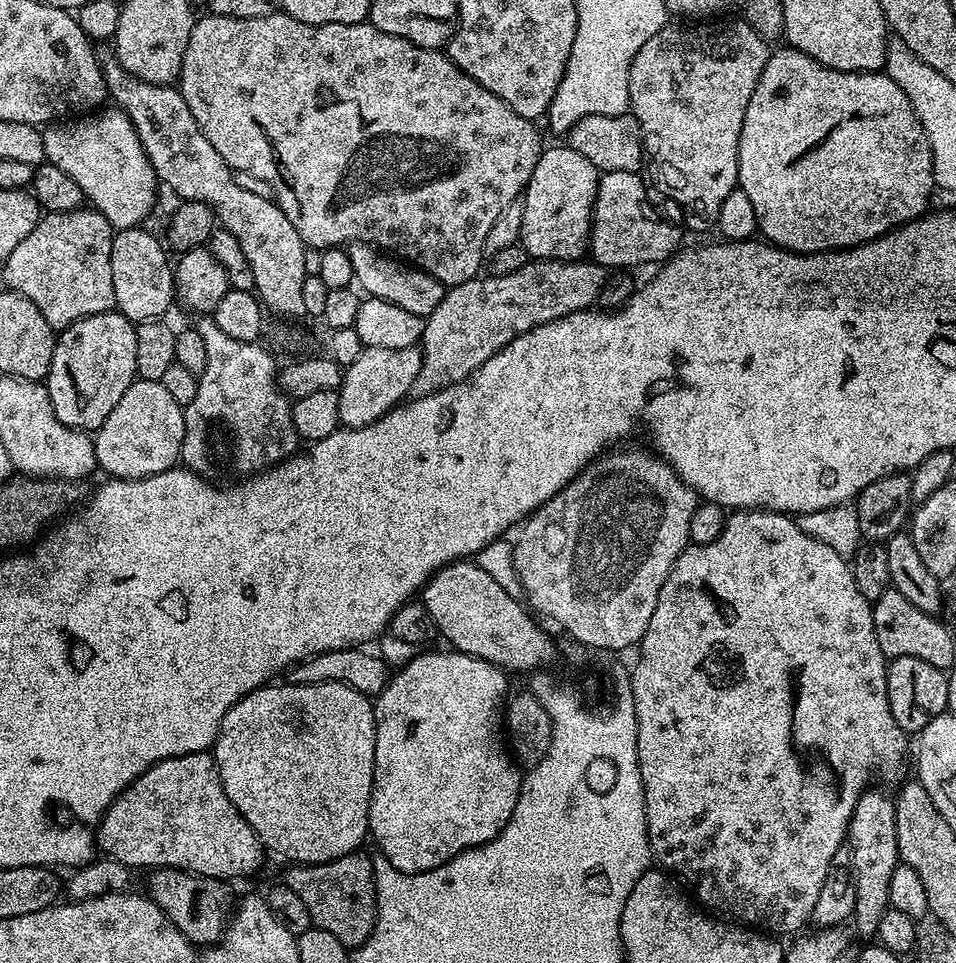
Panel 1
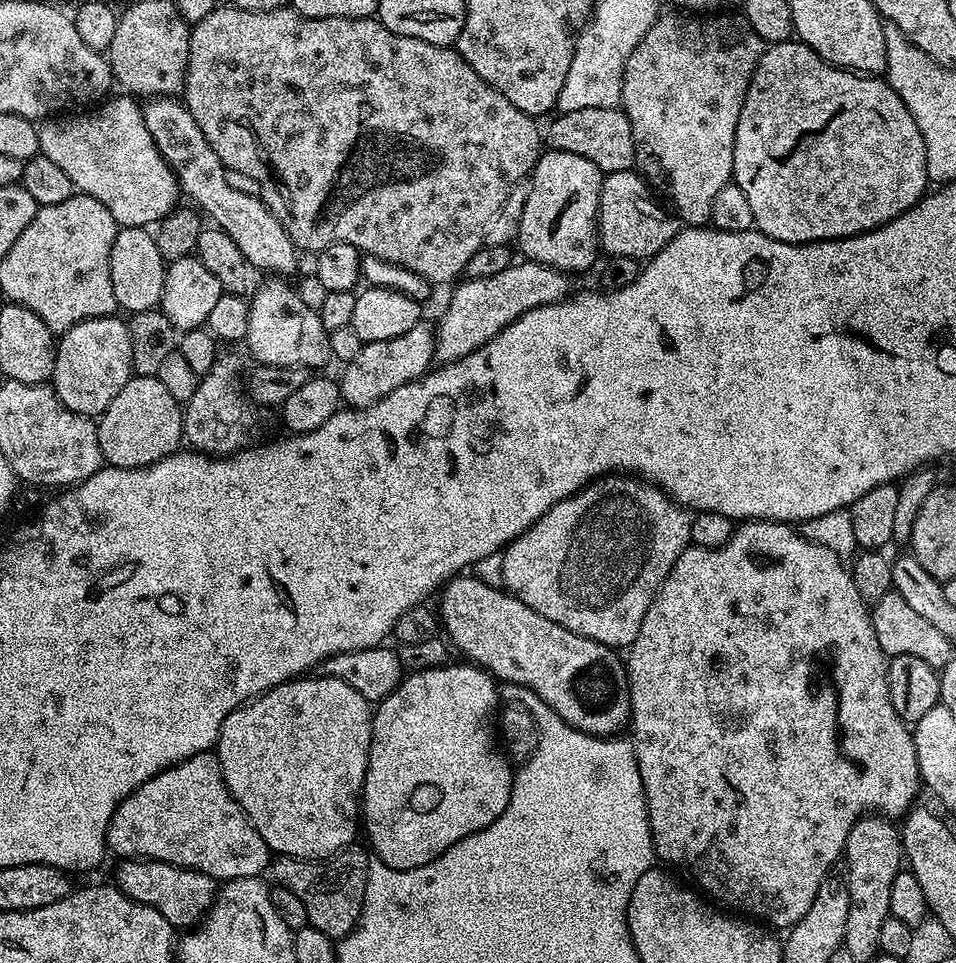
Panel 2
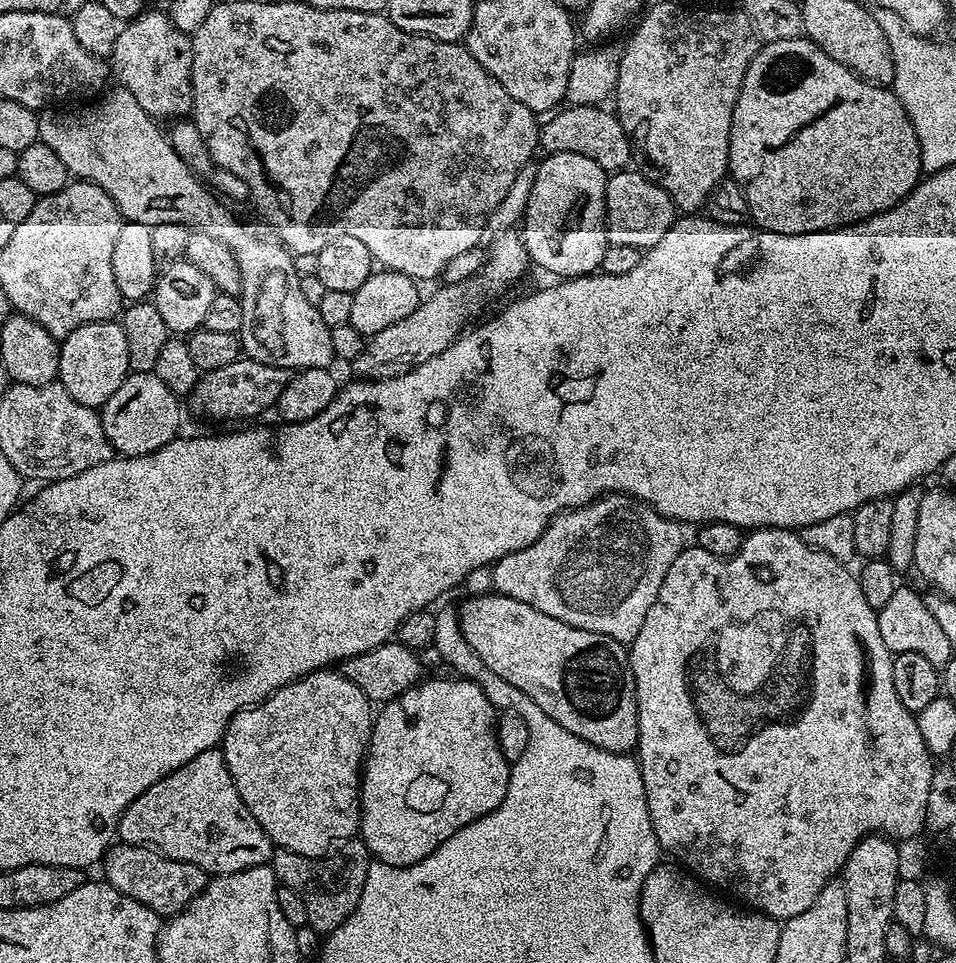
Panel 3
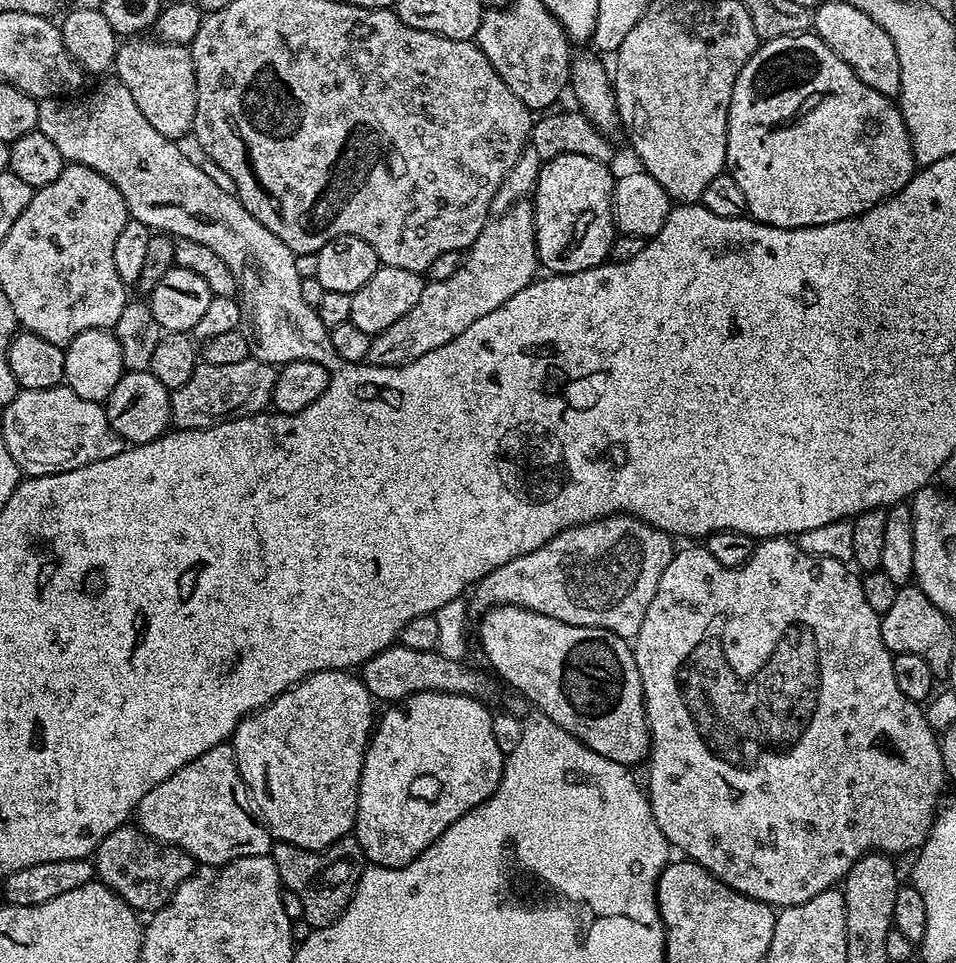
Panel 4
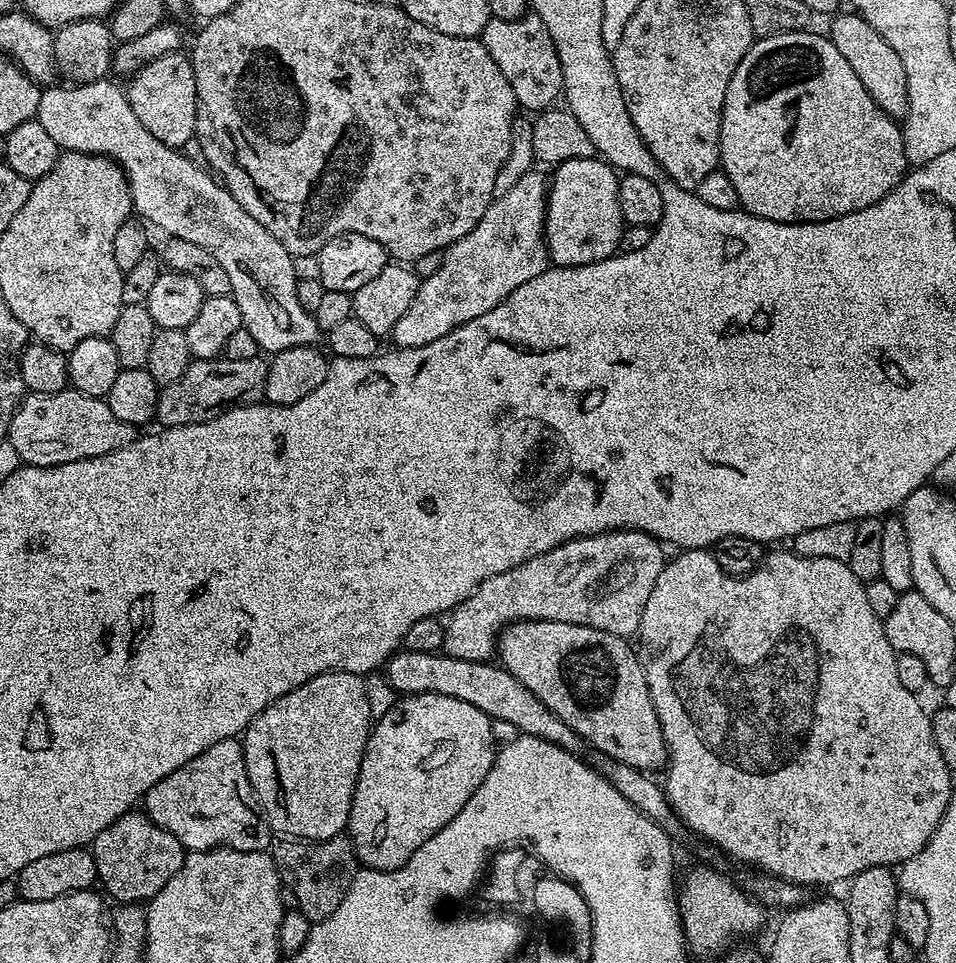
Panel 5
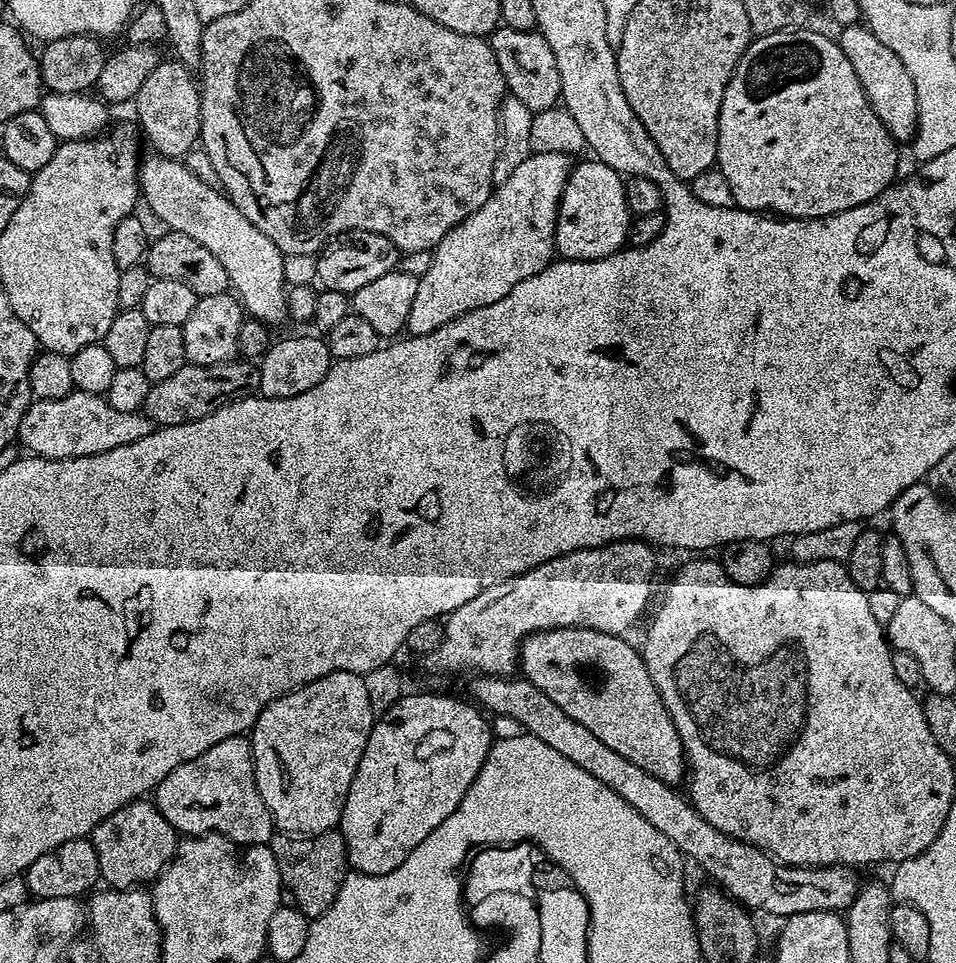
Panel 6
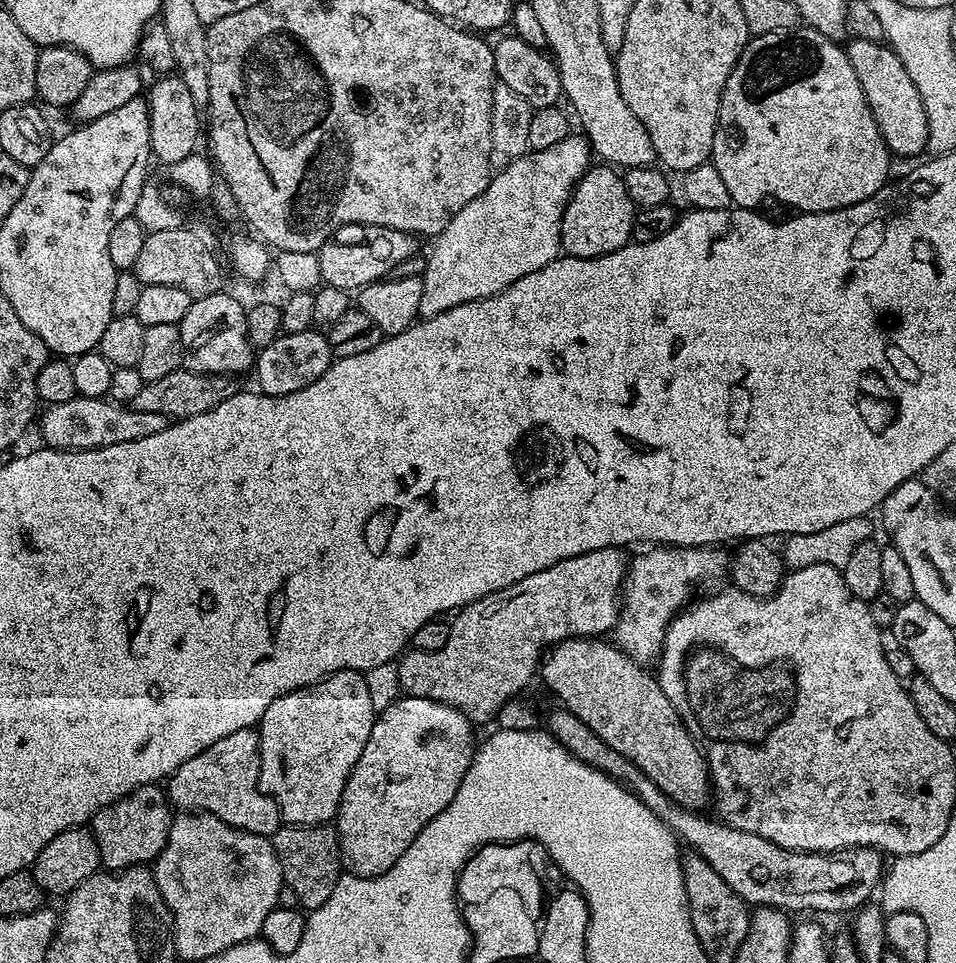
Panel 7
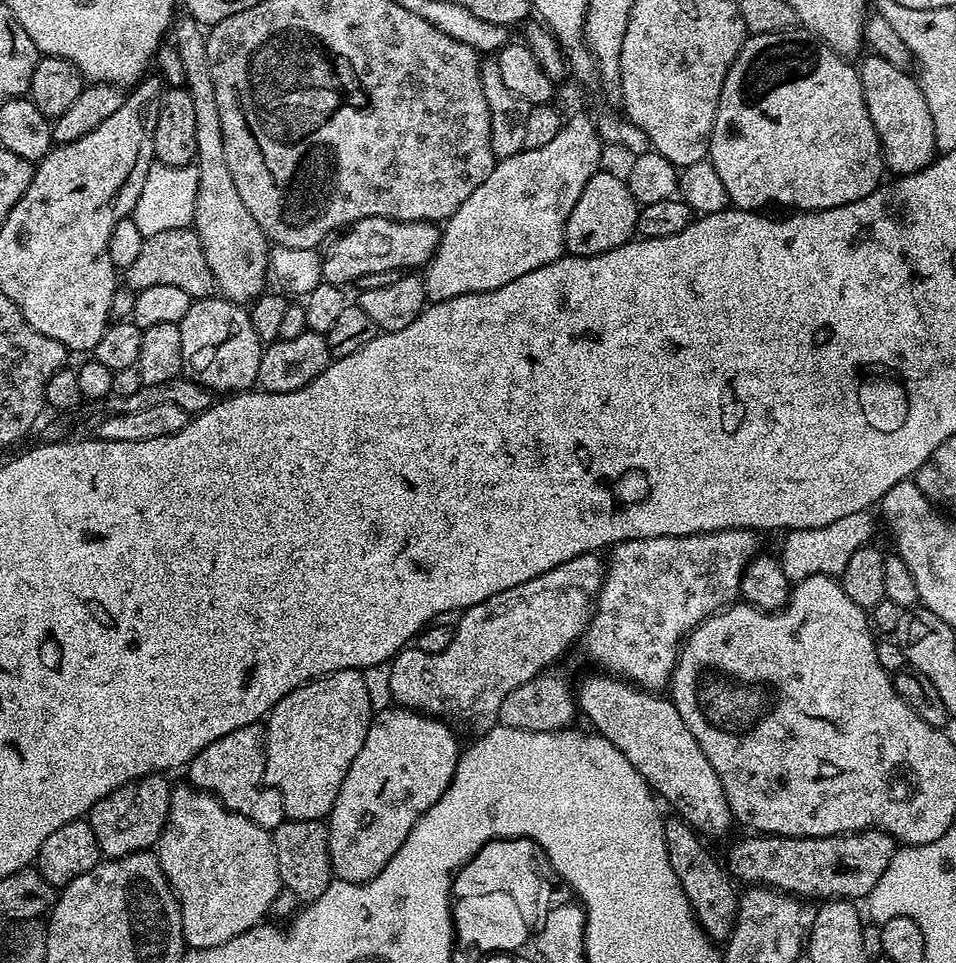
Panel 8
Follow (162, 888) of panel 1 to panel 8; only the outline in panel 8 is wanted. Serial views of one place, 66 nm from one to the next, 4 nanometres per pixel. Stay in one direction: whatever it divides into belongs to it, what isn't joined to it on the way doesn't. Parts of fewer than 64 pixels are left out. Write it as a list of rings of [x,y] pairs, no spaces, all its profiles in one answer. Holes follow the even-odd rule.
[[[153,774],[143,776],[140,780],[131,780],[128,784],[123,784],[110,794],[106,794],[106,798],[102,798],[91,808],[86,819],[88,825],[94,830],[94,838],[100,847],[101,857],[115,858],[131,852],[146,852],[159,844],[160,835],[168,821],[170,798],[172,797],[172,788],[170,783],[168,784],[168,778],[164,774]]]

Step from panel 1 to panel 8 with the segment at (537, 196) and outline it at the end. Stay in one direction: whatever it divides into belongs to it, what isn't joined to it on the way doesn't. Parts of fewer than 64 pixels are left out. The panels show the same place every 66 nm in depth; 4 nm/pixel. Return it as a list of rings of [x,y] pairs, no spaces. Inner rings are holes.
[[[601,170],[586,182],[582,198],[574,202],[570,218],[564,227],[564,247],[574,256],[601,256],[618,246],[627,244],[636,232],[638,205],[630,194],[627,179],[623,175]]]

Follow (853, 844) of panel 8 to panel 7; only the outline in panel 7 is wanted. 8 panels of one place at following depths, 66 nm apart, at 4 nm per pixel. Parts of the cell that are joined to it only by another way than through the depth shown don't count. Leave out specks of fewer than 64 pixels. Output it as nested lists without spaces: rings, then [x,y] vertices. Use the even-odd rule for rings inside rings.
[[[563,706],[548,716],[546,730],[574,758],[583,764],[589,764],[600,772],[606,773],[623,786],[648,808],[649,813],[659,823],[666,825],[672,831],[677,841],[683,842],[691,851],[698,853],[715,872],[721,876],[722,882],[734,890],[750,906],[762,908],[778,908],[789,914],[816,914],[812,912],[848,912],[864,907],[868,896],[877,891],[886,871],[885,857],[876,848],[844,848],[841,852],[795,852],[786,850],[766,838],[758,838],[758,834],[746,834],[746,830],[738,830],[713,818],[708,814],[692,812],[689,808],[675,804],[674,801],[634,762],[622,758],[594,730],[590,730],[574,714],[570,714]]]

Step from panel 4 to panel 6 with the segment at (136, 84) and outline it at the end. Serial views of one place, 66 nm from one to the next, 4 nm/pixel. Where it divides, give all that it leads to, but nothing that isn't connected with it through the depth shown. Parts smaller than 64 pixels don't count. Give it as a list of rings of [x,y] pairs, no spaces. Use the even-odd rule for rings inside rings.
[[[164,58],[154,71],[142,82],[142,90],[138,90],[134,101],[136,116],[140,119],[140,128],[146,139],[152,143],[151,151],[161,156],[184,158],[197,147],[200,138],[200,85],[191,69],[181,60]]]

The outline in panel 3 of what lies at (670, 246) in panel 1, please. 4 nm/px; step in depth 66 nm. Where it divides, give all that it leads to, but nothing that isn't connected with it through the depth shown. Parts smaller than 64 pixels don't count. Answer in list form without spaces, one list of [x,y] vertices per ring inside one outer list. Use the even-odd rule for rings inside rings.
[[[621,170],[609,175],[604,225],[608,228],[609,244],[647,250],[666,238],[666,230],[678,219],[678,209],[670,194],[659,188],[655,180],[648,179],[643,171],[632,171]]]

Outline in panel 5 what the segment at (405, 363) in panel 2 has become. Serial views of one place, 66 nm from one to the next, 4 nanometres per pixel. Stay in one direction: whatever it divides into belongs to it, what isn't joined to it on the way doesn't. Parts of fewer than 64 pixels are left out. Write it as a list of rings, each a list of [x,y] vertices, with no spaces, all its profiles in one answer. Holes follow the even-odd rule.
[[[539,170],[527,172],[518,180],[517,185],[508,193],[496,196],[492,205],[482,214],[478,226],[470,230],[470,234],[454,242],[444,252],[444,261],[438,274],[430,274],[430,278],[421,280],[418,294],[414,294],[414,302],[410,302],[410,310],[398,318],[390,340],[396,348],[421,348],[430,342],[438,342],[450,330],[462,326],[466,322],[474,322],[474,318],[482,318],[494,306],[498,306],[518,286],[530,282],[530,278],[538,278],[545,268],[549,267],[548,245],[544,242],[544,215],[548,209],[549,181]]]

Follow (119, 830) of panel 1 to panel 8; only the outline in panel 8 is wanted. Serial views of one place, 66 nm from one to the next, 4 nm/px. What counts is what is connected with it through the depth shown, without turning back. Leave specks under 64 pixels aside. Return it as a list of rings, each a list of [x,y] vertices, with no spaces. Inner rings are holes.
[[[251,724],[218,738],[218,742],[210,742],[210,746],[206,746],[206,750],[202,750],[202,754],[195,756],[186,766],[187,783],[201,792],[212,793],[232,812],[242,814],[250,818],[250,822],[271,830],[286,817],[282,794],[264,783],[265,766],[264,728],[260,724]]]

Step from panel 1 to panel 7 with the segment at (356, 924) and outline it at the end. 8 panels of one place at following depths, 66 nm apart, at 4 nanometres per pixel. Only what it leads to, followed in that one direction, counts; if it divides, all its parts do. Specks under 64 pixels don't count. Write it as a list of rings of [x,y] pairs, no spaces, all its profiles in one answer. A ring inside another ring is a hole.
[[[328,824],[282,826],[270,839],[284,875],[284,883],[297,894],[299,907],[311,910],[322,906],[342,875],[340,840],[335,827]]]

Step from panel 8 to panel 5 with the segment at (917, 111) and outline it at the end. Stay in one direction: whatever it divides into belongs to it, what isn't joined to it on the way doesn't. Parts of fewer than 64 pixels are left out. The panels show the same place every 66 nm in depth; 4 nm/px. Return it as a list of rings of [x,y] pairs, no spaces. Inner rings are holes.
[[[840,14],[831,21],[830,39],[834,46],[838,46],[838,54],[850,62],[850,67],[854,74],[858,74],[858,79],[862,86],[866,86],[866,94],[878,102],[882,110],[893,118],[904,118],[908,114],[908,91],[906,90],[906,70],[902,67],[902,58],[898,58],[898,53],[866,22],[859,14]]]

